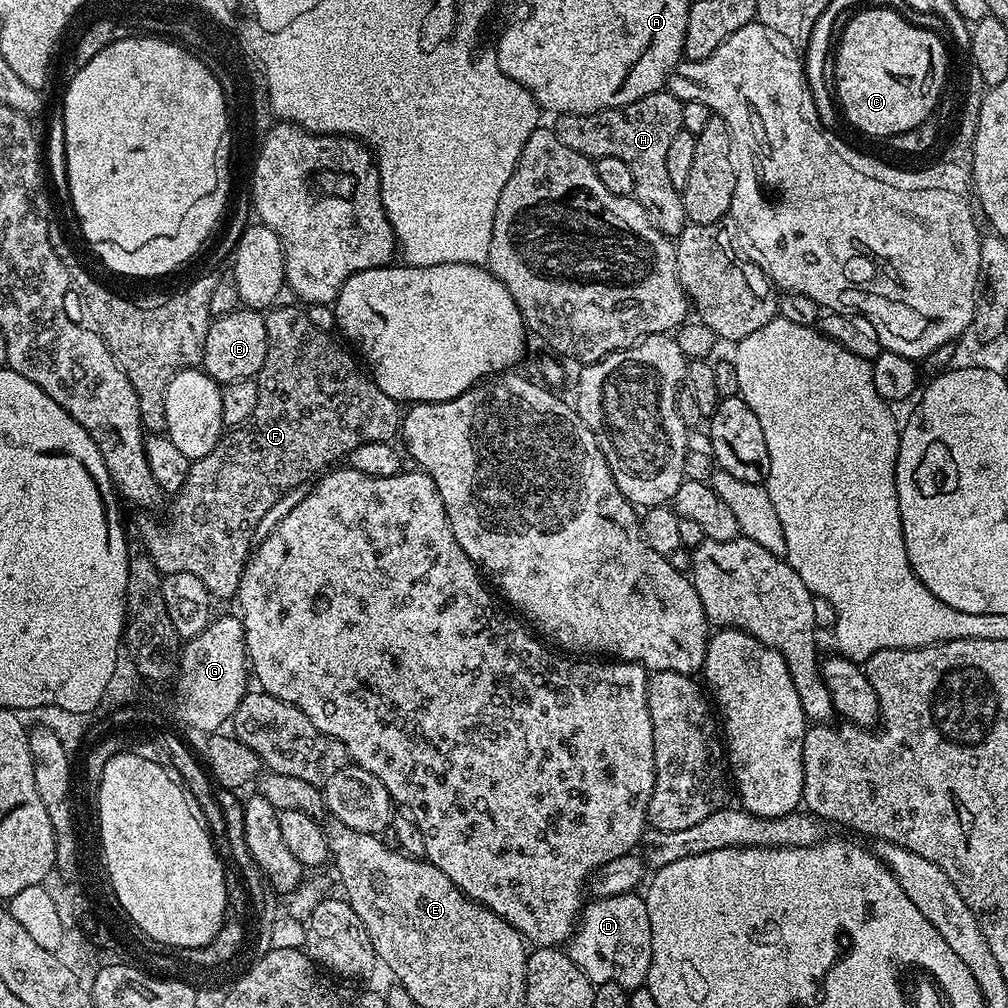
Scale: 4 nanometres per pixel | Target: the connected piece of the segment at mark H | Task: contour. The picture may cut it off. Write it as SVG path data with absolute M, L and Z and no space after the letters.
M654 90L648 96L638 98L621 108L607 108L601 112L591 112L585 116L575 116L566 112L555 117L554 131L557 138L570 150L589 158L619 158L630 166L634 174L636 200L646 210L646 214L658 226L664 236L675 238L684 229L684 198L681 189L670 182L666 170L666 153L674 134L684 127L685 101L667 90Z

